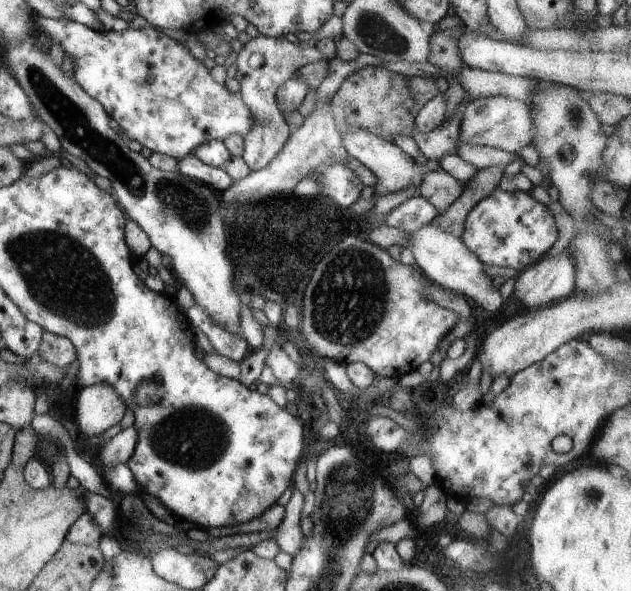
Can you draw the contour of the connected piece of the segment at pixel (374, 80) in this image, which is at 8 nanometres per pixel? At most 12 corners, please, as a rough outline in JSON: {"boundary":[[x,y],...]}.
{"boundary":[[365,66],[329,105],[344,136],[412,137],[424,105],[407,77]]}

